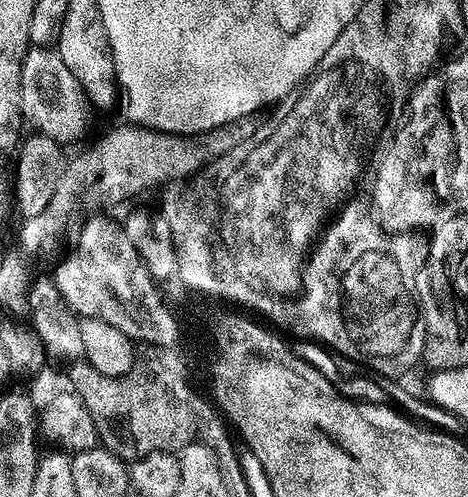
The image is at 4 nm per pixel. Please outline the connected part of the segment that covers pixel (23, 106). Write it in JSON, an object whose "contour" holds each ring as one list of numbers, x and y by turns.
{"contour":[[31,47,24,52,22,60,19,62,17,113,22,120,24,117,32,125,30,128,34,132,43,133,49,139,60,143,73,141,87,121,87,109,89,110,89,102,82,87,77,83,77,79,73,79,73,71,69,71,69,67,65,67,65,63,54,48]]}

